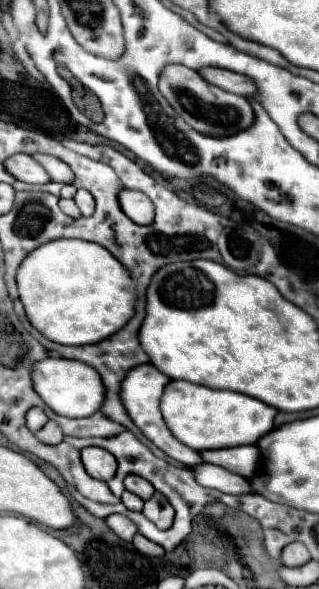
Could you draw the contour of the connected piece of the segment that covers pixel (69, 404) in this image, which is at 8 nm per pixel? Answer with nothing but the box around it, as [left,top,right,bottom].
[32,358,106,418]

